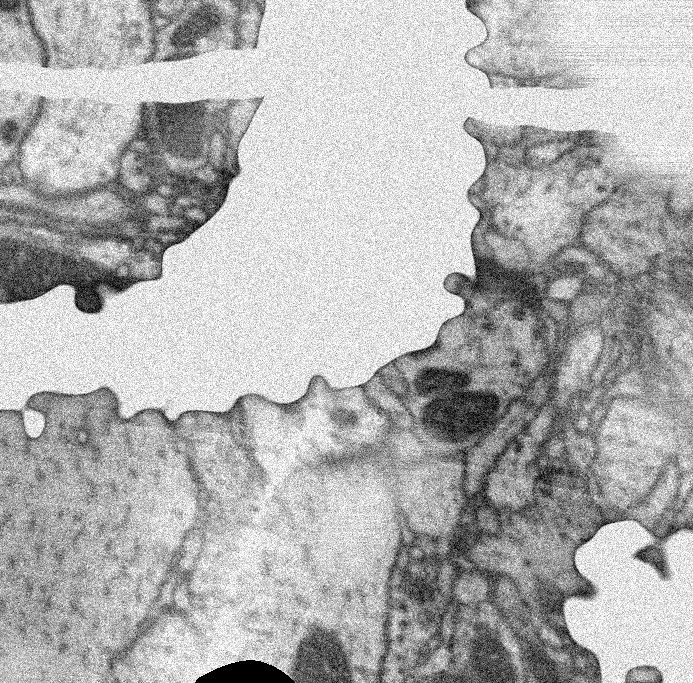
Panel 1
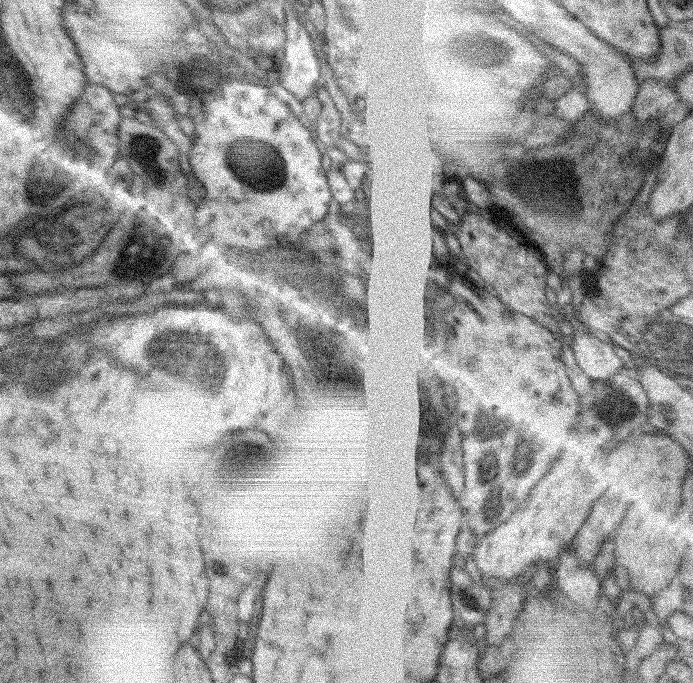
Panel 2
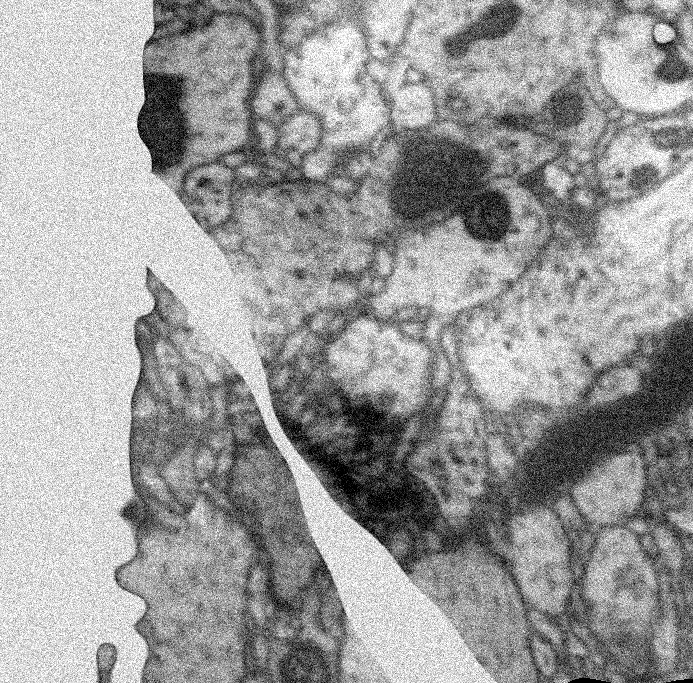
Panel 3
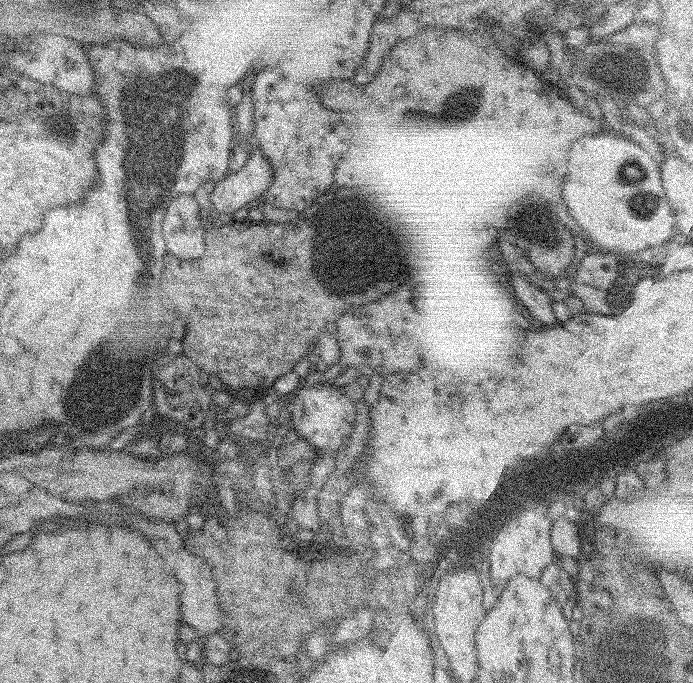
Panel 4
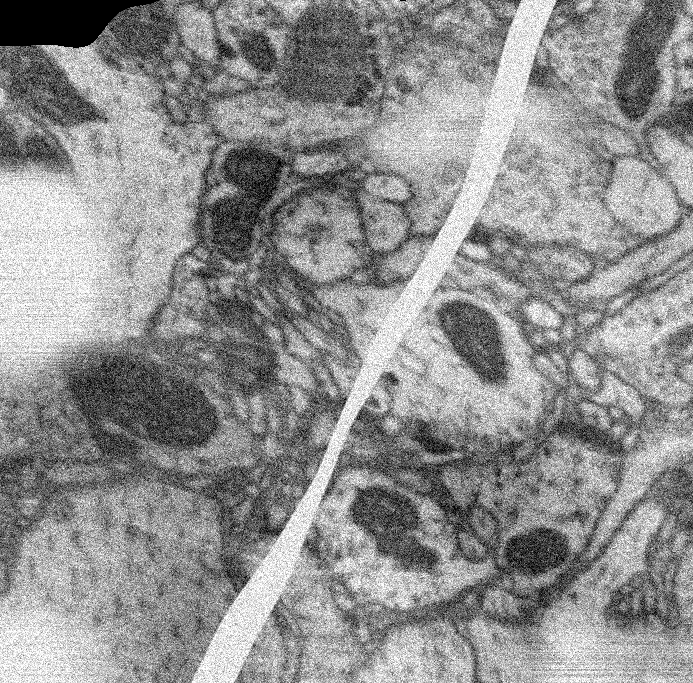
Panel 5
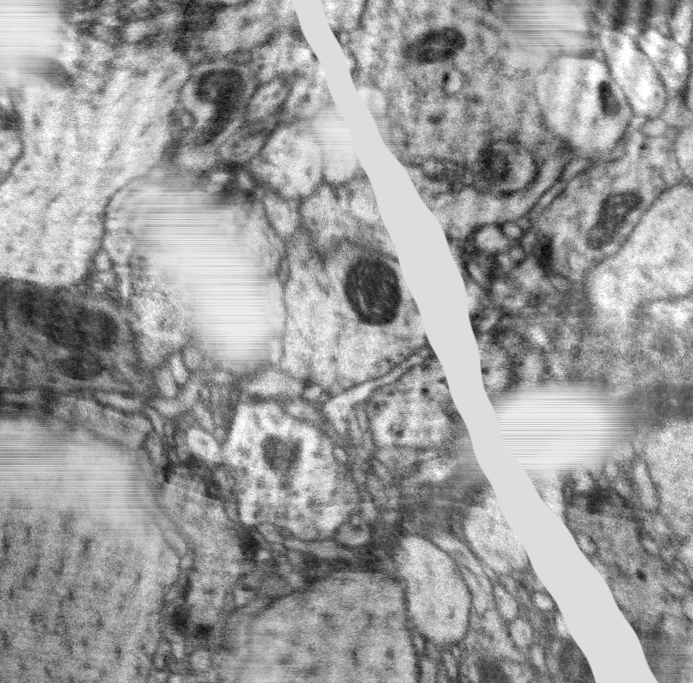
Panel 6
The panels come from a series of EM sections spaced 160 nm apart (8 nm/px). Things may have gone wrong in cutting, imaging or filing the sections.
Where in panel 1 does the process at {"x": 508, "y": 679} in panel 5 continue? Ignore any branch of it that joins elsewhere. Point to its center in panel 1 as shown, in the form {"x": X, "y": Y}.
{"x": 432, "y": 494}

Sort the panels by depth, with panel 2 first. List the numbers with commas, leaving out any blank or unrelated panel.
2, 1, 5, 6, 3, 4

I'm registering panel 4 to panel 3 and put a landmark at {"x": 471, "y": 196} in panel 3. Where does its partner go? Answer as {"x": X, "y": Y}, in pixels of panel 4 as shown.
{"x": 411, "y": 264}

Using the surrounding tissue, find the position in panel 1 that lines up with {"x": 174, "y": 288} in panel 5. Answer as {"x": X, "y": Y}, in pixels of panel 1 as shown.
{"x": 125, "y": 179}

